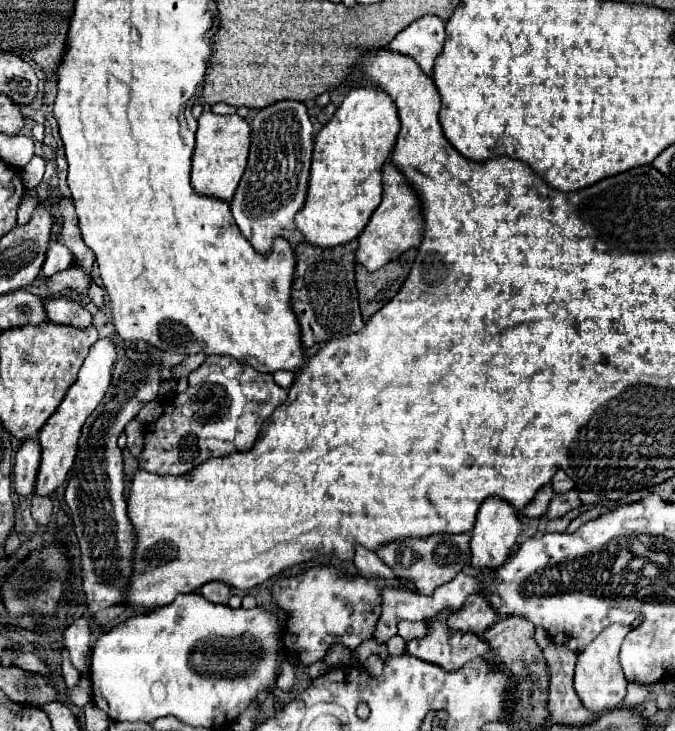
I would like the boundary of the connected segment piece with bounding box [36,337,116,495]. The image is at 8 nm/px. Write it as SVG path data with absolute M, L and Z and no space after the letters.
M102 337L98 339L80 373L76 383L68 389L64 401L58 405L58 409L54 411L54 415L46 421L46 425L40 431L40 445L42 445L42 463L38 469L38 487L36 493L40 495L50 495L54 493L66 479L74 457L78 452L78 441L80 438L80 429L84 425L84 421L93 413L94 409L98 407L98 403L104 398L104 393L110 385L110 377L112 377L112 365L116 361L116 347L114 347L114 339L112 337Z

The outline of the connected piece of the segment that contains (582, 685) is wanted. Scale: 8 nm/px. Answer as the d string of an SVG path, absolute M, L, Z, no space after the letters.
M608 627L606 631L602 631L598 635L598 639L594 639L594 643L590 643L586 647L586 651L582 651L582 655L578 655L578 663L576 663L576 675L574 675L574 689L580 697L580 701L584 703L584 707L588 711L608 711L614 709L622 703L624 695L626 695L626 677L624 671L618 663L618 651L620 651L620 643L622 643L622 629L618 627Z

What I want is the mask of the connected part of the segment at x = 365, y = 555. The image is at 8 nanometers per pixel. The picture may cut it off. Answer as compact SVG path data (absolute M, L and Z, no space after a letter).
M358 547L356 555L354 555L354 565L356 565L356 571L362 575L362 577L382 577L384 581L392 581L396 579L394 573L390 571L390 567L386 567L376 553L372 551L366 551L364 547Z

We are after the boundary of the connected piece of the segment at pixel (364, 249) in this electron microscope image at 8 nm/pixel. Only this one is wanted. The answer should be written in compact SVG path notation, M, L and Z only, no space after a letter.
M388 161L382 167L382 203L372 213L368 225L358 237L356 263L364 265L368 271L376 271L386 265L390 259L396 259L410 247L418 247L424 223L420 215L420 203L412 187L406 183L402 173Z

